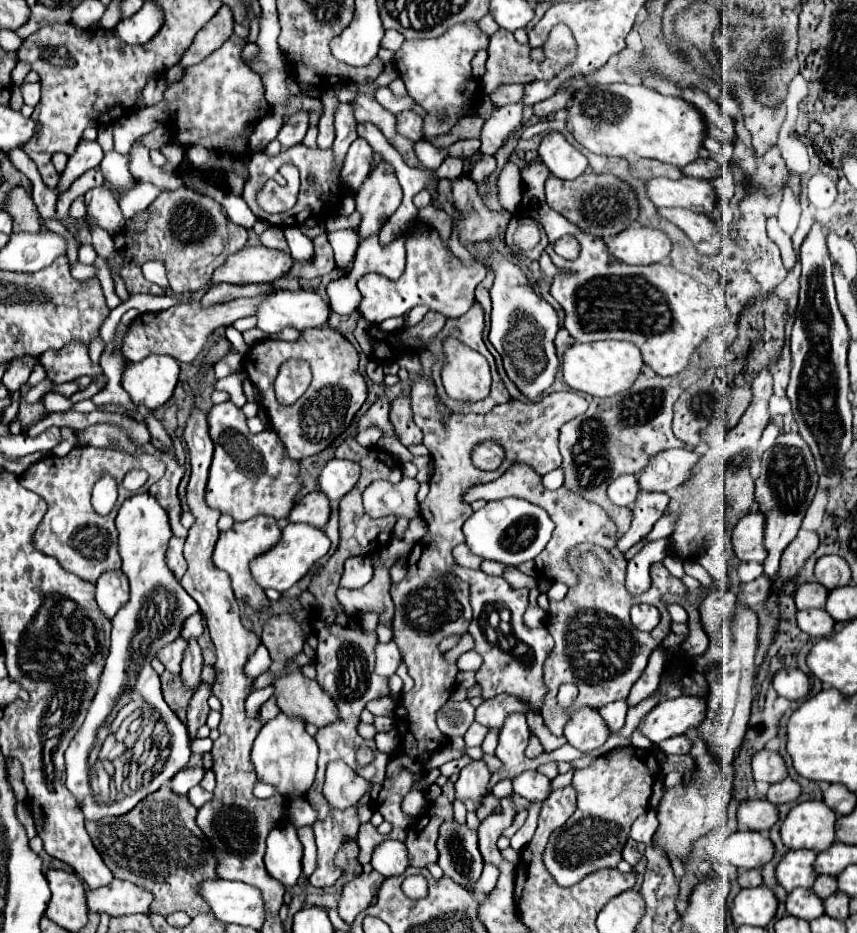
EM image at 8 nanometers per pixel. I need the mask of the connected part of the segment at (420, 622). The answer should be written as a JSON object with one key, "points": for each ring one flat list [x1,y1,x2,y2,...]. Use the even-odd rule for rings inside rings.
{"points":[[418,377,412,383,412,415,414,415,414,423,424,431,424,445,432,451,432,459,434,459,434,475,430,479,430,493,426,497,424,503,420,503,420,515,426,521,428,533,426,537,422,537,422,541,418,541,408,557,408,573,406,579,398,581,392,585,390,595,392,601,396,605,396,615,394,615,394,641,398,645,398,649,402,651,404,663,408,665,408,675,414,679,414,687,408,693,400,695,398,701,398,709,394,711,394,725,400,733,400,747,388,767,386,767,386,781,378,793,378,801,376,801,376,811,382,813,382,817,386,821,392,823,392,831,388,833,388,839,406,839,408,829,414,825,414,817,402,811,402,799,408,795,408,791,412,789,412,785,416,785,418,781,422,781,426,777,426,763,430,761,432,751,438,751,440,747,446,745,448,737,444,733,440,733,440,729,436,727,436,711,450,699,452,691,456,689,456,673,458,667,454,663,448,663,444,659,444,653,438,649,442,637,448,635,460,635,466,633,470,621,472,621,472,609,470,609,470,601,468,601,468,585,466,581,458,581,458,577,454,577,454,573,450,573,452,565,456,565,454,557,452,557,452,549,460,543,464,543,464,533,462,533,462,525,464,521,474,513,470,505,466,505,466,501,462,501,466,489,478,485,478,483,488,483,498,479,510,465,514,463,528,463,532,469,536,469,536,473,546,475,548,471,556,469,562,465,562,455,558,451,558,429,582,415,588,409,588,401,574,393,574,391,560,391,560,393,550,393,540,401,534,403,522,403,522,401,514,401,510,399,508,403,496,405,490,413,486,415,450,415,446,419,446,423,442,421,438,409,436,409,436,387,430,381,426,381,424,377],[482,441,498,441,504,449,504,461,496,471,482,471,478,467,474,467,472,463,472,449,474,445,480,445]]}

